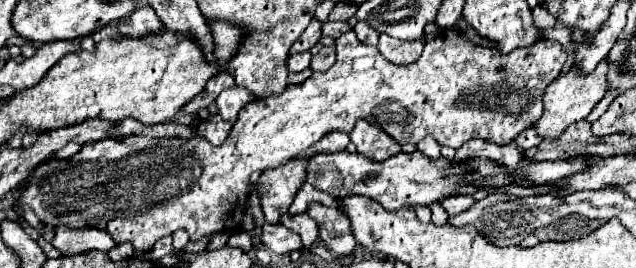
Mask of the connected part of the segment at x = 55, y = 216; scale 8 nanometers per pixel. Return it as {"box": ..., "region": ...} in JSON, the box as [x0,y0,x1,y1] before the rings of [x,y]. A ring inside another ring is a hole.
{"box":[16,28,566,252],"region":[[[450,28],[440,30],[428,40],[422,56],[414,64],[398,66],[388,62],[378,48],[362,44],[354,30],[350,30],[336,40],[336,64],[330,70],[314,72],[304,84],[286,86],[280,96],[268,96],[244,106],[222,146],[212,146],[202,136],[192,140],[130,136],[126,140],[84,144],[82,150],[68,160],[46,160],[38,164],[32,170],[32,180],[28,188],[24,188],[16,208],[26,204],[32,206],[36,216],[50,226],[70,224],[72,228],[102,228],[118,242],[132,242],[140,252],[148,252],[156,240],[170,236],[178,228],[184,228],[192,242],[220,232],[234,232],[244,216],[248,182],[254,172],[286,164],[328,132],[350,132],[360,118],[388,132],[398,144],[418,144],[424,136],[432,136],[440,146],[452,148],[458,148],[472,138],[510,144],[522,130],[530,128],[538,116],[542,116],[544,90],[562,74],[566,56],[562,44],[544,38],[532,46],[500,54],[496,48],[482,48],[470,42],[464,32]]]}

